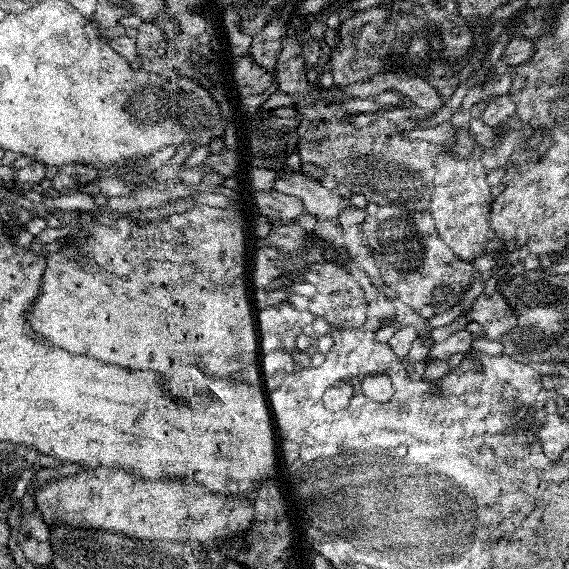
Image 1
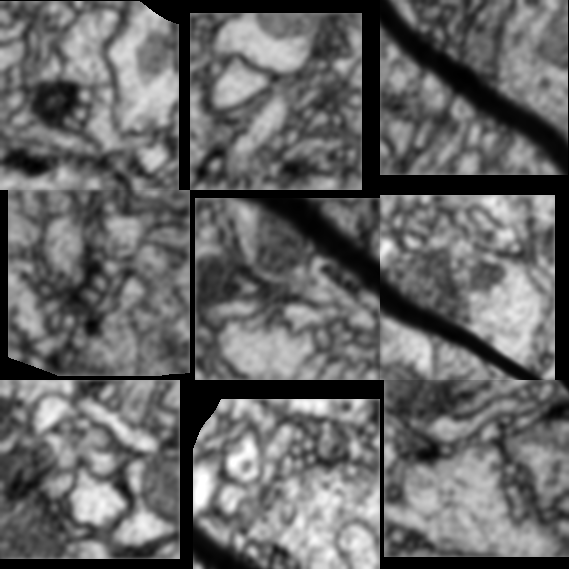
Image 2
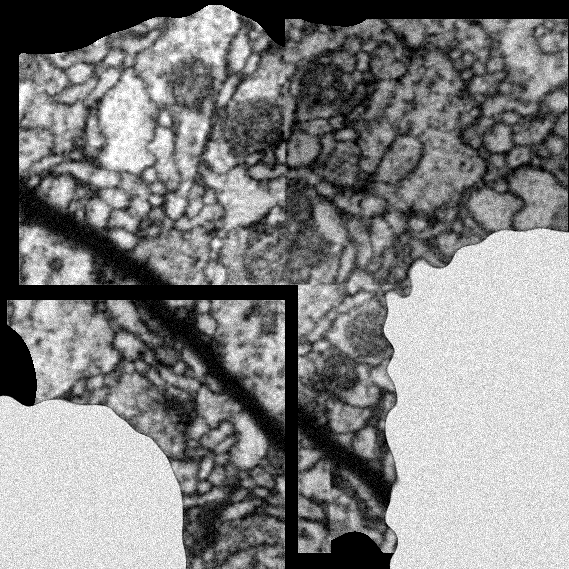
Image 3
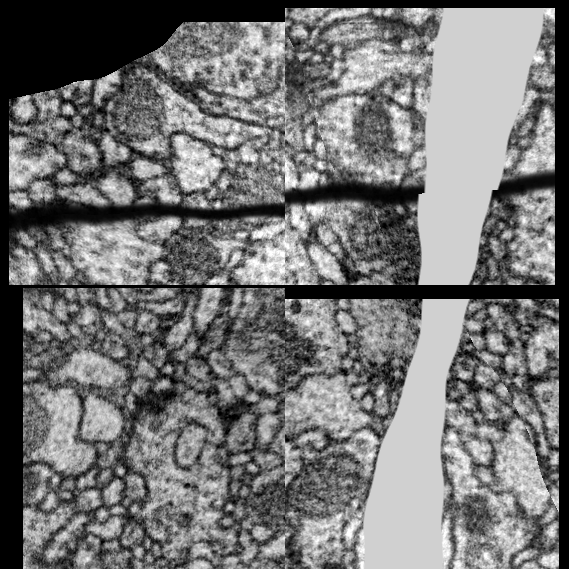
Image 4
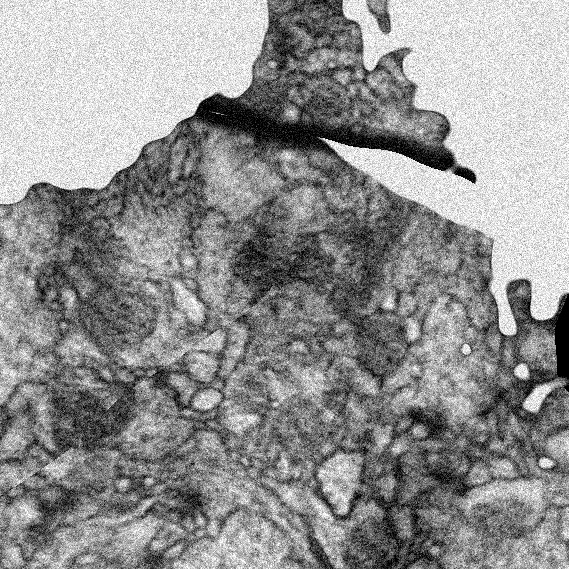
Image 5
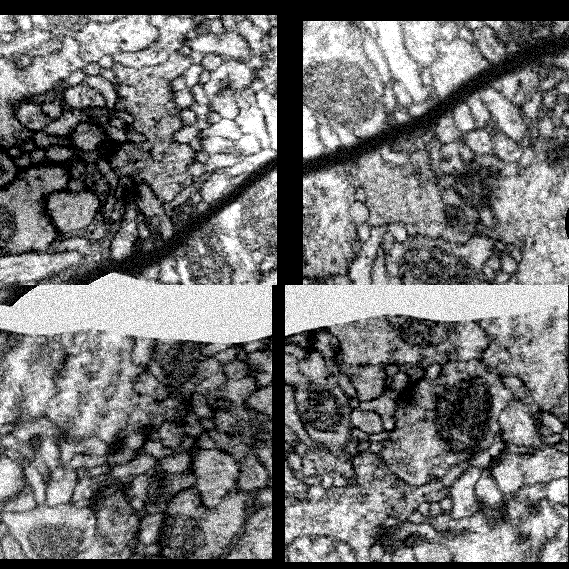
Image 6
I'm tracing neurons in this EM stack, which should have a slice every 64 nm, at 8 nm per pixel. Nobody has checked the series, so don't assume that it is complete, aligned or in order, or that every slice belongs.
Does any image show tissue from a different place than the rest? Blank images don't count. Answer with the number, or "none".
1

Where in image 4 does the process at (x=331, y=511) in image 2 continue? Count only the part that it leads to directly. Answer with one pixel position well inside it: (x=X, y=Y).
(x=177, y=508)

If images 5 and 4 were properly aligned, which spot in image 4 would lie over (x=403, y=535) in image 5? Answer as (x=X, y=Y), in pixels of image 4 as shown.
(x=104, y=124)

